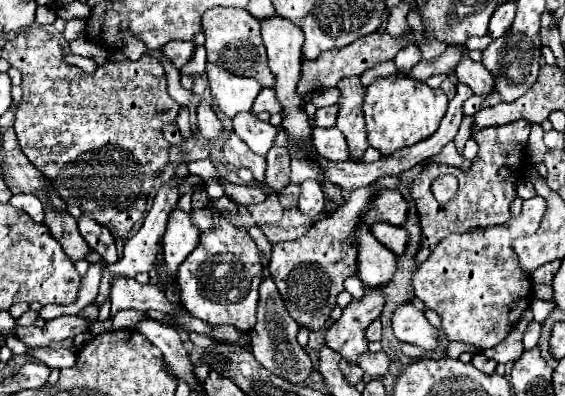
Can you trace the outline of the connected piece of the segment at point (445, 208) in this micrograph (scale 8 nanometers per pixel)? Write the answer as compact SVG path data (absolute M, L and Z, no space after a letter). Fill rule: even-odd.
M520 119L514 123L508 123L504 127L488 127L476 133L476 141L480 145L480 151L476 159L472 161L470 171L462 173L456 167L444 165L444 163L430 163L420 171L418 179L412 183L412 197L416 201L418 213L420 213L420 223L422 223L422 243L420 251L416 255L416 263L422 263L432 249L442 241L444 237L452 233L466 233L476 227L492 227L492 225L504 225L510 219L510 201L516 197L516 177L502 179L498 175L500 165L510 165L518 171L524 171L528 167L528 161L524 157L524 149L528 143L530 135L530 123ZM446 173L454 173L454 177L460 181L458 193L448 201L448 203L438 203L432 197L430 183Z

